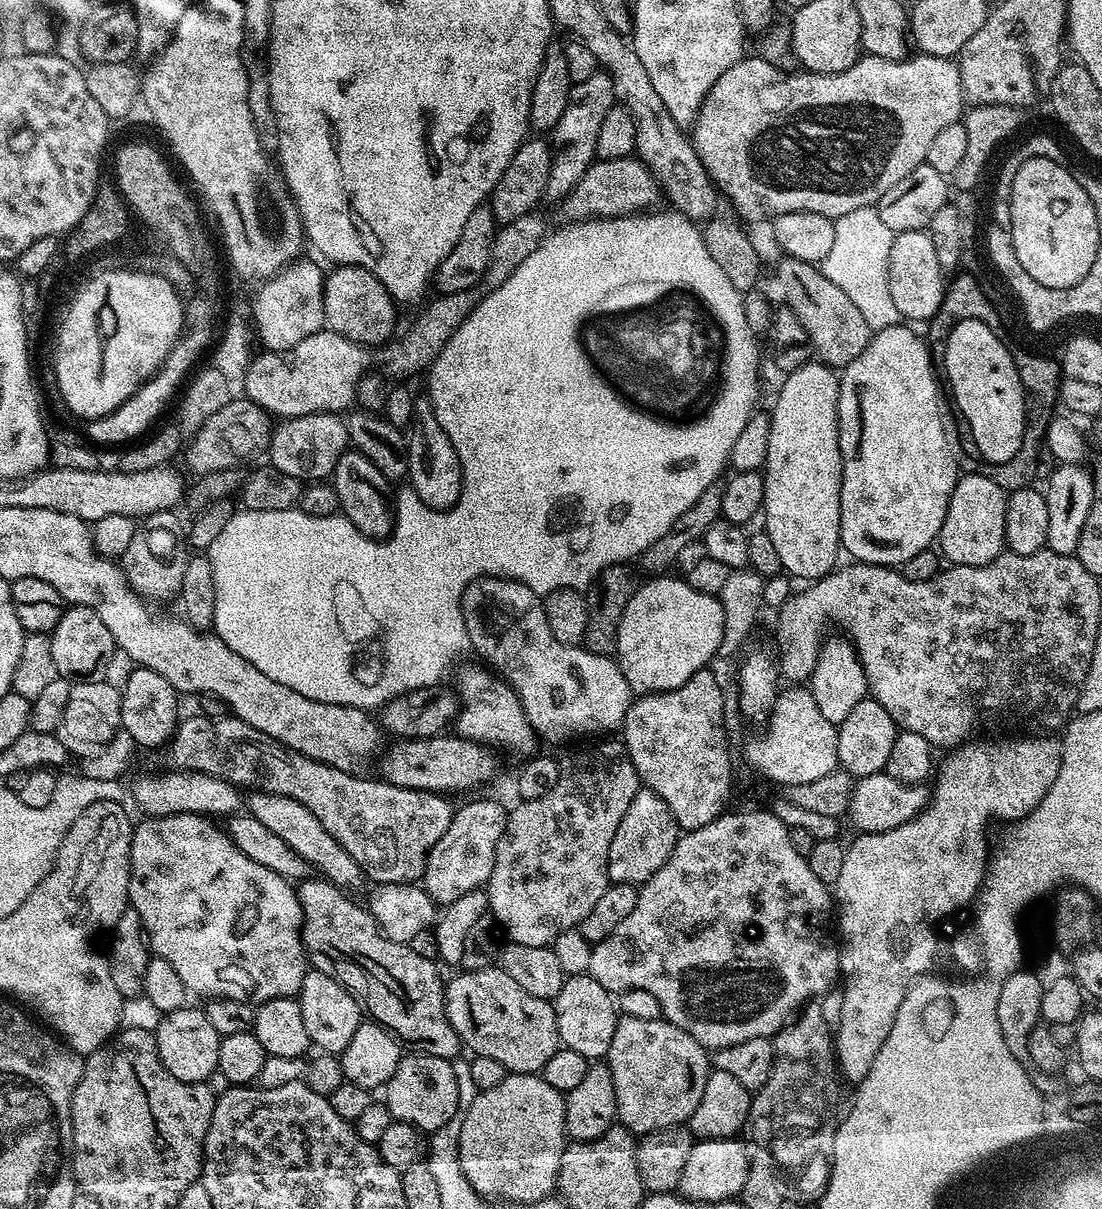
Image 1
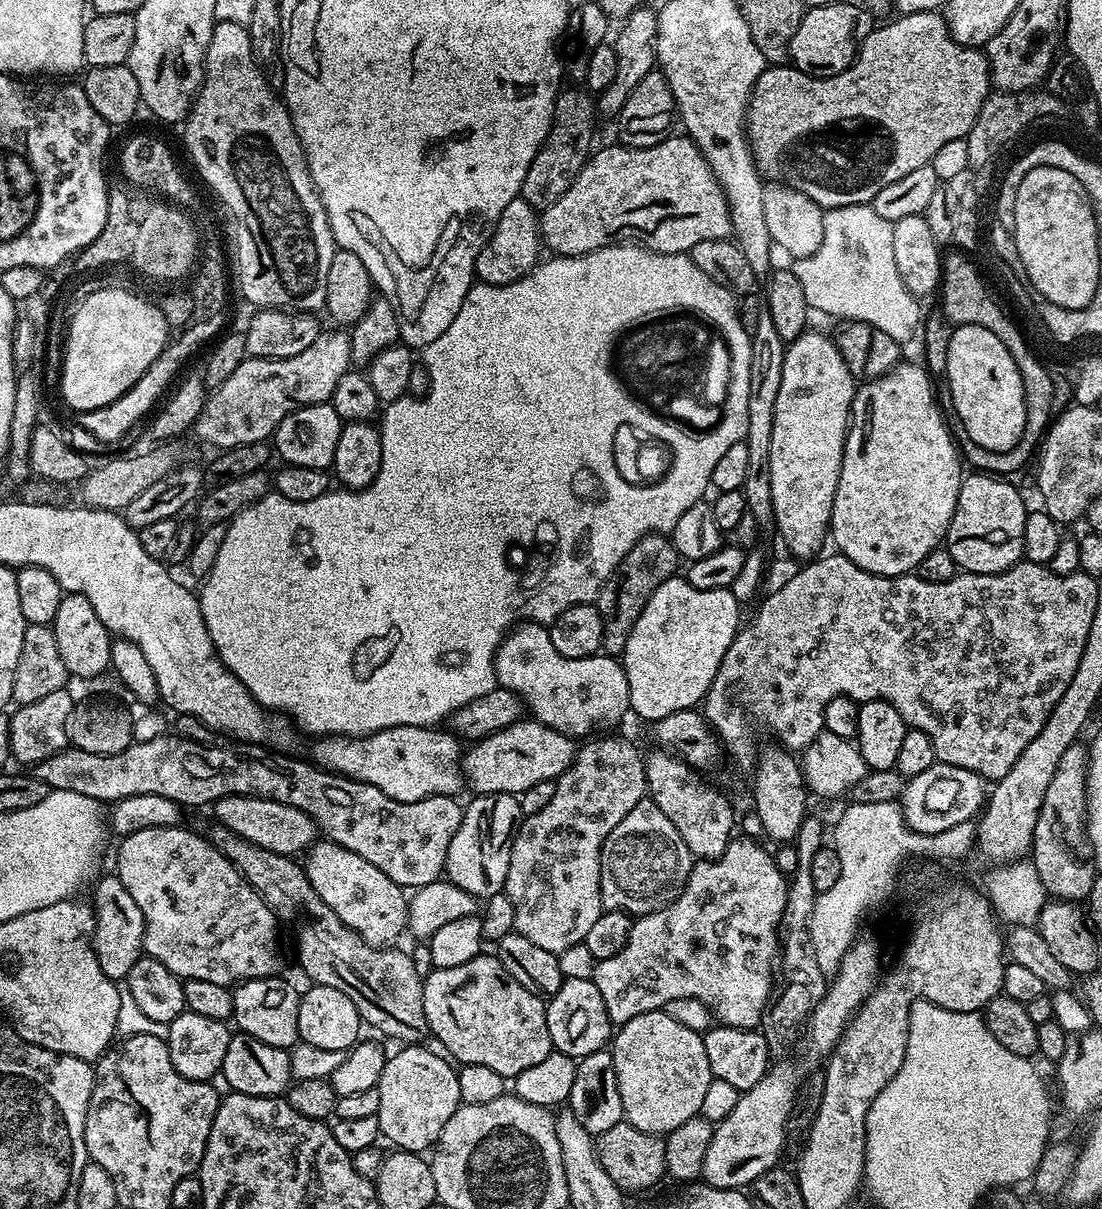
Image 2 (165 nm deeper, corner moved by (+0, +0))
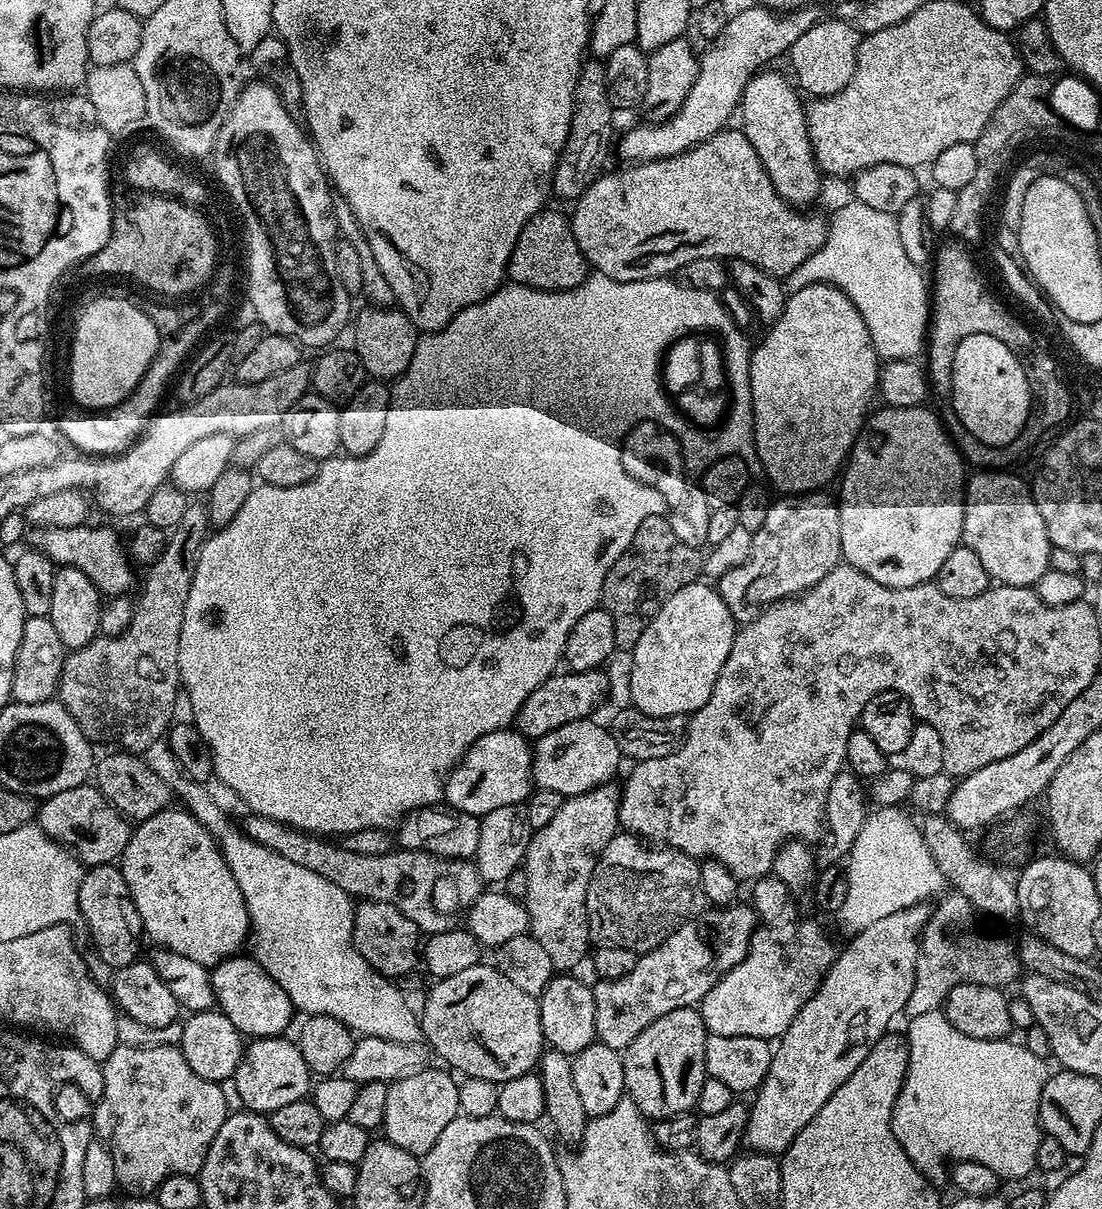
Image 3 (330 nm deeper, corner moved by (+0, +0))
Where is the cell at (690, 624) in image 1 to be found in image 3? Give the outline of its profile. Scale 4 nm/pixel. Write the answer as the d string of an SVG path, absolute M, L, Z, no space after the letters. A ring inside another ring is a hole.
M711 583L687 584L670 594L630 650L632 669L628 672L628 696L632 699L629 700L631 707L651 716L687 717L706 706L737 631L736 619L726 610L726 602L722 602L719 591Z

